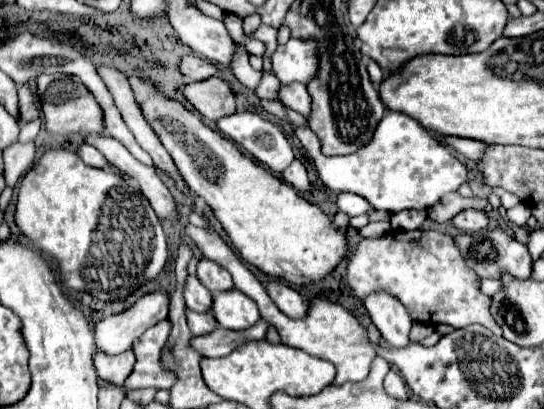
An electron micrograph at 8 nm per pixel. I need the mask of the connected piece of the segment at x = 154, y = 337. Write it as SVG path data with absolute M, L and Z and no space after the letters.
M161 320L153 328L145 330L133 342L137 362L135 362L133 372L125 380L127 390L147 388L147 386L161 390L161 388L171 388L175 384L175 380L177 380L175 372L163 368L163 364L161 364L161 350L167 344L169 332L171 332L171 322Z

